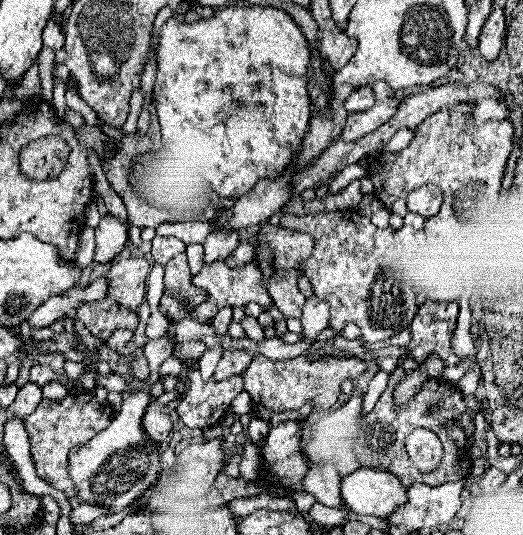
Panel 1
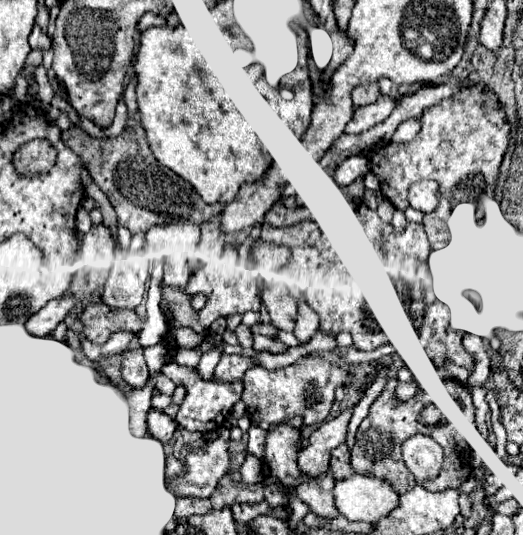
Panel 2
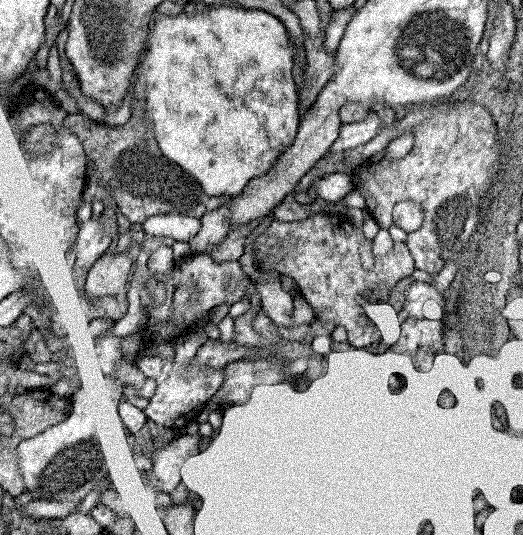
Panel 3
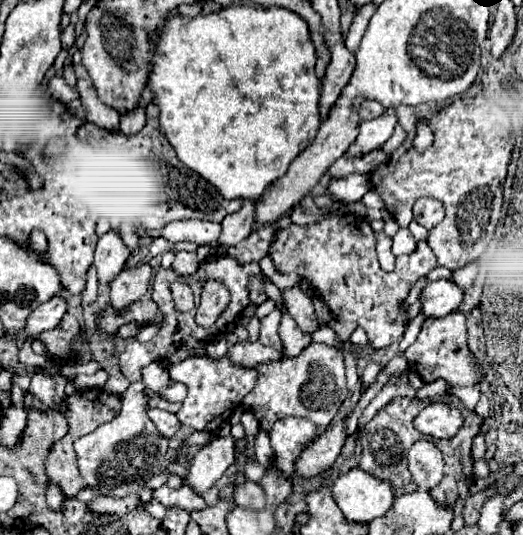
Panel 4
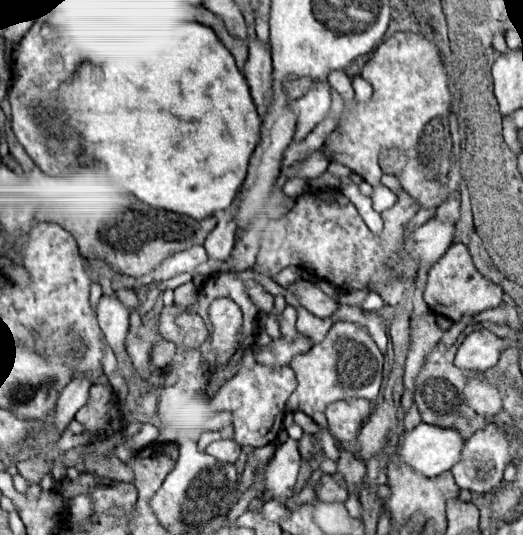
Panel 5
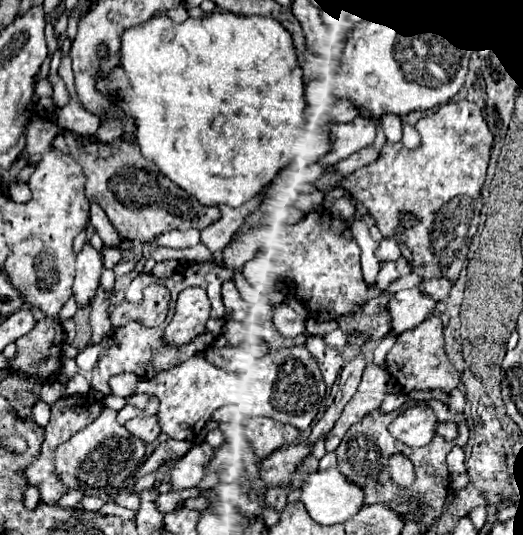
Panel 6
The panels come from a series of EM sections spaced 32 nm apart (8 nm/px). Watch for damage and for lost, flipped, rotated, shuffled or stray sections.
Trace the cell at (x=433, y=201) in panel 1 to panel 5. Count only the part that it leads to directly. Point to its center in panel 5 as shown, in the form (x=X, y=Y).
(x=391, y=162)

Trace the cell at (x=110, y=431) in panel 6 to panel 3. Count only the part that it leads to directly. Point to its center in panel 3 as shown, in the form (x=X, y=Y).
(x=68, y=462)

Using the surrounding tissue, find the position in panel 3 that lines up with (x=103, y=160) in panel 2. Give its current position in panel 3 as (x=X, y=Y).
(x=108, y=147)

